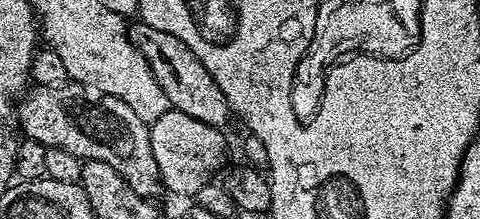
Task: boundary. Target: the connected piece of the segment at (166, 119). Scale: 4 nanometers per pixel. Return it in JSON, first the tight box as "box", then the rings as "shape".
{"box":[149,108,225,198],"shape":[[[170,108],[157,121],[149,125],[151,151],[155,151],[155,163],[159,163],[161,184],[166,190],[178,193],[181,197],[196,198],[204,185],[210,184],[217,168],[225,161],[225,137],[216,125],[199,123],[191,115]]]}

